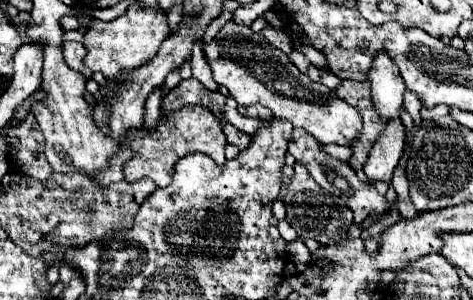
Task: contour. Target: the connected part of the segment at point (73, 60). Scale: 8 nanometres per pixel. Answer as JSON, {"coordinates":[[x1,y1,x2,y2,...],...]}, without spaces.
{"coordinates":[[63,42,63,56,65,56,65,64,69,64,69,68,75,68,77,72,81,72,85,54,87,54,87,50,81,42]]}

